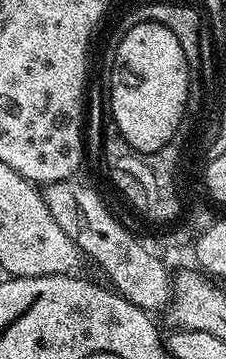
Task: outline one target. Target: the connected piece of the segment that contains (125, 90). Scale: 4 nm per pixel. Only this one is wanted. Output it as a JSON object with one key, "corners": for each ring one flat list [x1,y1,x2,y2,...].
{"corners":[[141,21,131,24,130,30,118,41,114,49,114,66,110,69,110,113,112,124,130,144,135,153,149,154,160,150,176,135,185,115,190,91,188,60,175,35,160,23]]}

